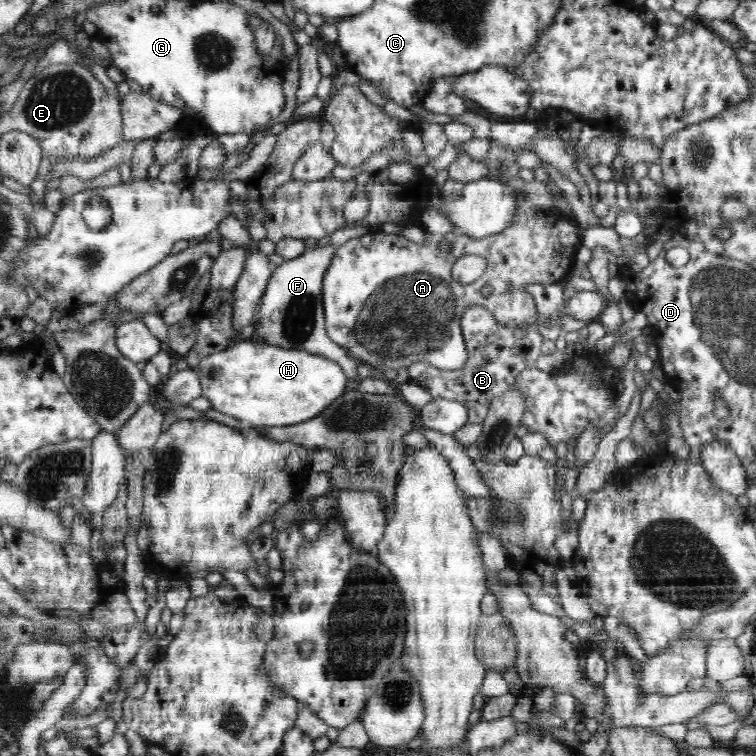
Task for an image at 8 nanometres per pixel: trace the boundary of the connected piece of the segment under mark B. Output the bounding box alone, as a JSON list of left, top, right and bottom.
[409,305,543,424]

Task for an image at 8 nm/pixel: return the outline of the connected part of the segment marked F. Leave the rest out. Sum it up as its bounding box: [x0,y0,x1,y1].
[252,245,359,384]

